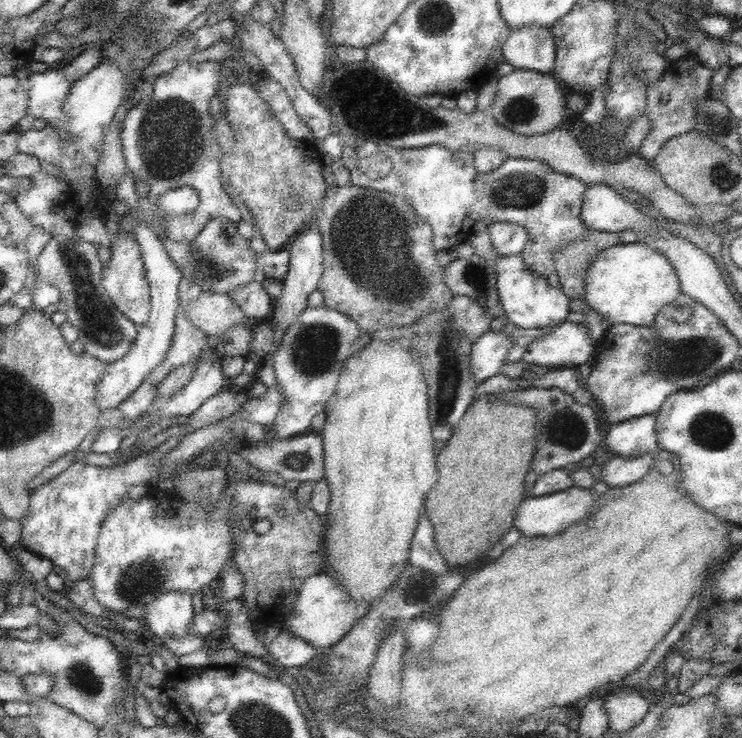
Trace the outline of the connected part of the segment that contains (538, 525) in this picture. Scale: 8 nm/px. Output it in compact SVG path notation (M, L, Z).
M570 486L566 490L552 492L543 496L531 497L526 495L526 500L518 506L516 522L514 526L524 534L525 537L537 537L542 534L544 537L554 537L574 522L587 518L595 508L596 495L590 489L582 489L577 486Z

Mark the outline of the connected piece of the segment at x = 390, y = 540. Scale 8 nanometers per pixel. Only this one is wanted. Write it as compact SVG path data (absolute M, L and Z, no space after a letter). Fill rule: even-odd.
M389 340L388 342L380 342L376 348L372 343L366 341L362 344L355 357L348 358L345 368L340 374L337 390L329 399L324 409L326 419L324 422L324 430L322 432L323 451L324 451L324 476L328 481L330 489L330 507L325 515L326 532L324 534L324 544L326 544L326 554L328 554L328 570L330 577L334 577L352 601L356 603L364 603L370 606L371 602L382 596L397 581L404 567L409 564L409 552L411 549L412 537L418 526L420 516L424 512L424 502L426 502L426 494L432 490L434 482L438 480L438 468L436 468L436 450L434 450L434 438L431 430L431 422L429 419L429 395L428 386L423 376L421 364L415 360L414 354L408 349L408 340Z

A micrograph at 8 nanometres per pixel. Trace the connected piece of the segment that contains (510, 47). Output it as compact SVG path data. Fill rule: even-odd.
M522 26L520 30L512 30L510 36L502 43L503 58L515 69L535 70L541 73L552 72L556 58L556 41L551 28L540 26Z

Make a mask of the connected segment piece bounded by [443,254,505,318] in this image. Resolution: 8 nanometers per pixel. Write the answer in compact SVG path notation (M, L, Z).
M477 254L470 258L452 259L445 266L444 282L453 296L476 299L486 307L490 318L505 318L497 289L497 276L491 258L486 260Z

